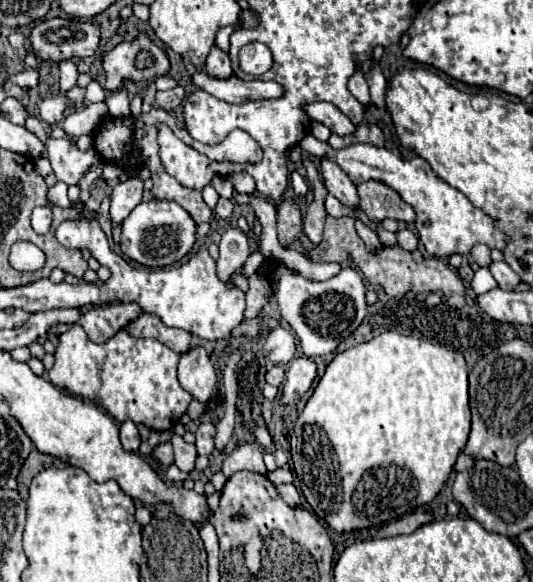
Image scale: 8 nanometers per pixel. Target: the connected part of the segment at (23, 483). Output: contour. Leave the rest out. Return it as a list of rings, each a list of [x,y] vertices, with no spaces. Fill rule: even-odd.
[[[37,449],[31,451],[31,455],[25,459],[21,471],[19,471],[19,477],[17,477],[17,491],[23,499],[27,499],[27,489],[29,489],[29,483],[31,479],[43,469],[43,463],[41,463],[41,453]]]

